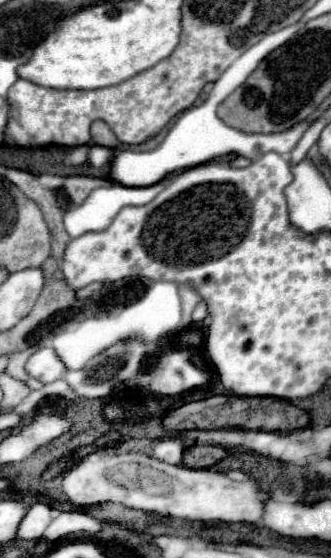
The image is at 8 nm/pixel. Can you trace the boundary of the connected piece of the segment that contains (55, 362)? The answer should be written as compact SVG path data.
M41 348L39 352L35 352L29 358L27 372L29 372L29 376L41 380L43 384L49 384L49 382L55 382L55 380L63 378L67 374L67 366L55 354L53 348Z

